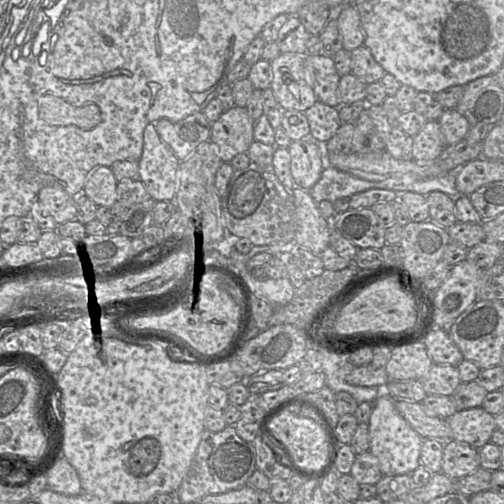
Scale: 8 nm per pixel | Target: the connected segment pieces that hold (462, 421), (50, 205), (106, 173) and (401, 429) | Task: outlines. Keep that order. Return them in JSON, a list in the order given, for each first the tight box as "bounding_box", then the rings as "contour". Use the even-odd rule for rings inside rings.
[{"bounding_box":[447,406,496,449],"contour":[[[482,406],[459,410],[447,419],[452,439],[480,449],[491,441],[496,427],[495,416]]]},{"bounding_box":[37,185,76,225],"contour":[[[57,185],[42,187],[37,194],[37,200],[50,213],[57,225],[76,217],[76,196],[70,195]]]},{"bounding_box":[82,166,117,206],"contour":[[[99,166],[88,176],[82,194],[97,206],[112,206],[117,201],[117,183],[110,167]]]},{"bounding_box":[369,391,424,475],"contour":[[[382,391],[374,402],[369,420],[370,447],[369,451],[379,462],[383,475],[412,474],[421,464],[421,448],[424,439],[398,413],[395,400]]]}]

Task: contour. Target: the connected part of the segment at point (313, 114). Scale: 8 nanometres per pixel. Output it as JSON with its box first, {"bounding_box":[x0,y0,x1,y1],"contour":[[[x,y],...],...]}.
{"bounding_box":[303,100,342,145],"contour":[[[319,100],[303,113],[309,123],[310,137],[321,145],[327,143],[342,124],[339,107],[326,105]]]}

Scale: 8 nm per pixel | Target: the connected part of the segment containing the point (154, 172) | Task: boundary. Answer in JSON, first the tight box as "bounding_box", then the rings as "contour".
{"bounding_box":[138,124,180,201],"contour":[[[154,124],[144,130],[138,178],[154,201],[172,201],[178,187],[180,160],[161,140]]]}

